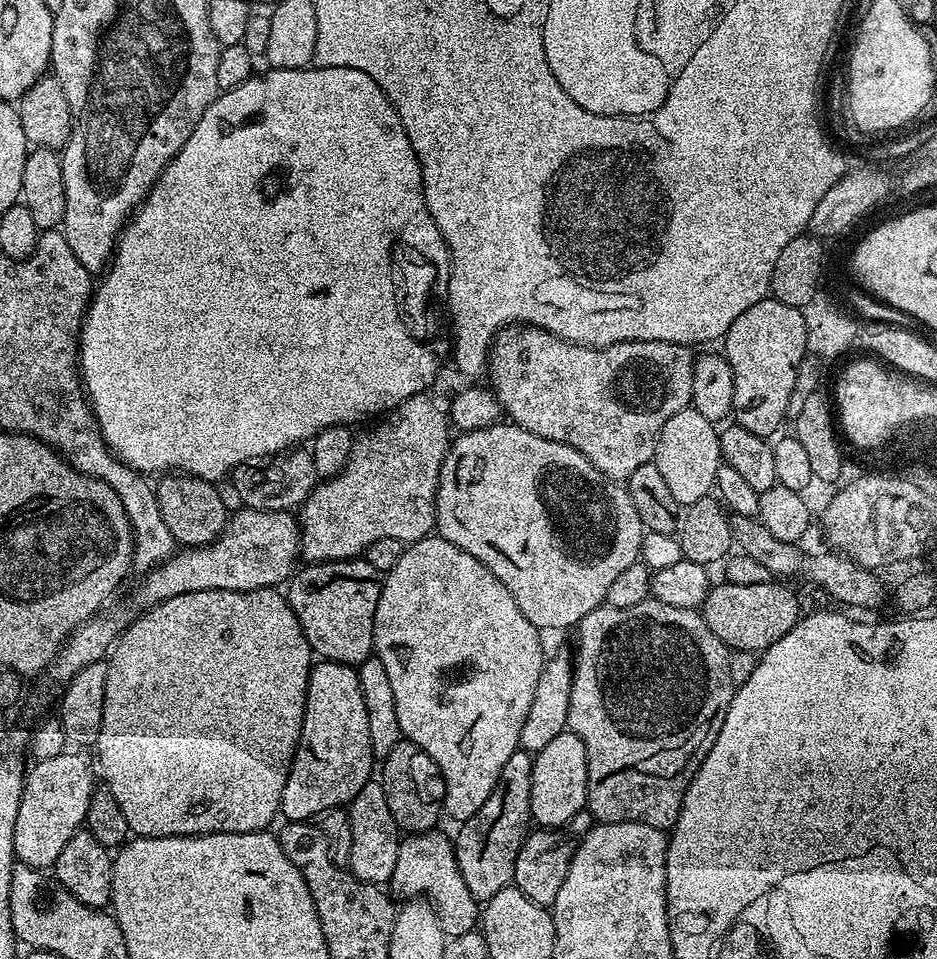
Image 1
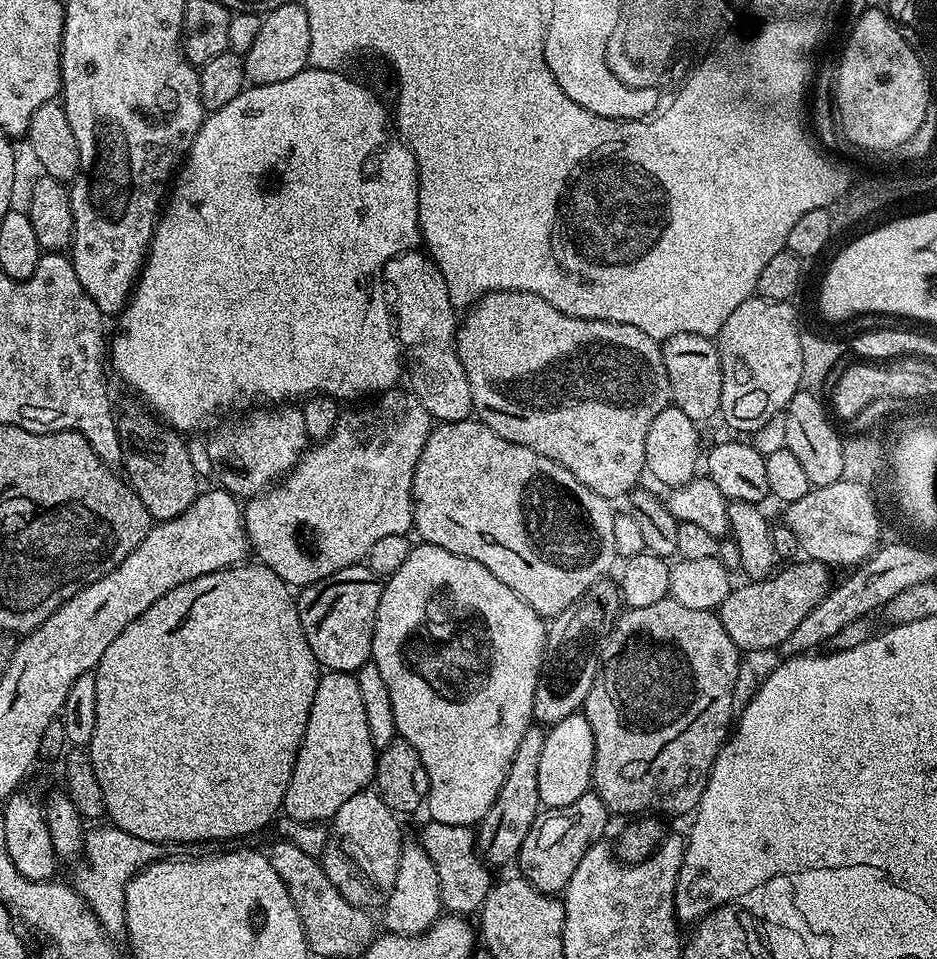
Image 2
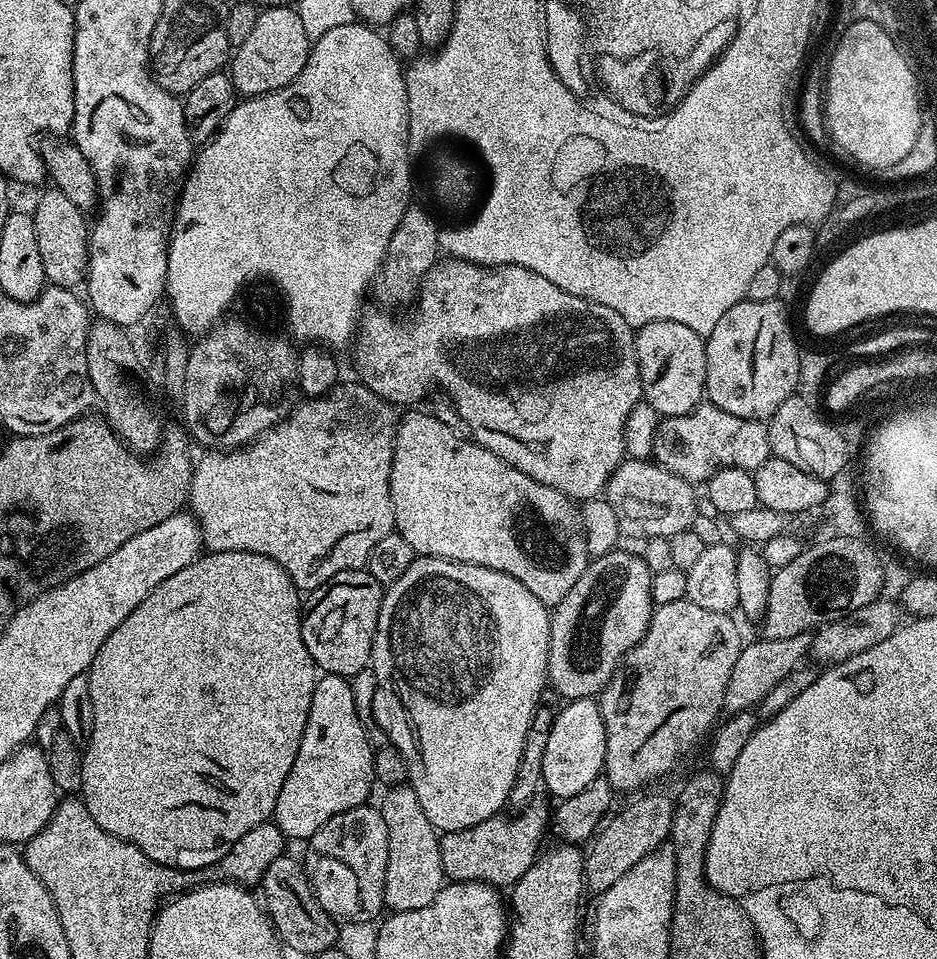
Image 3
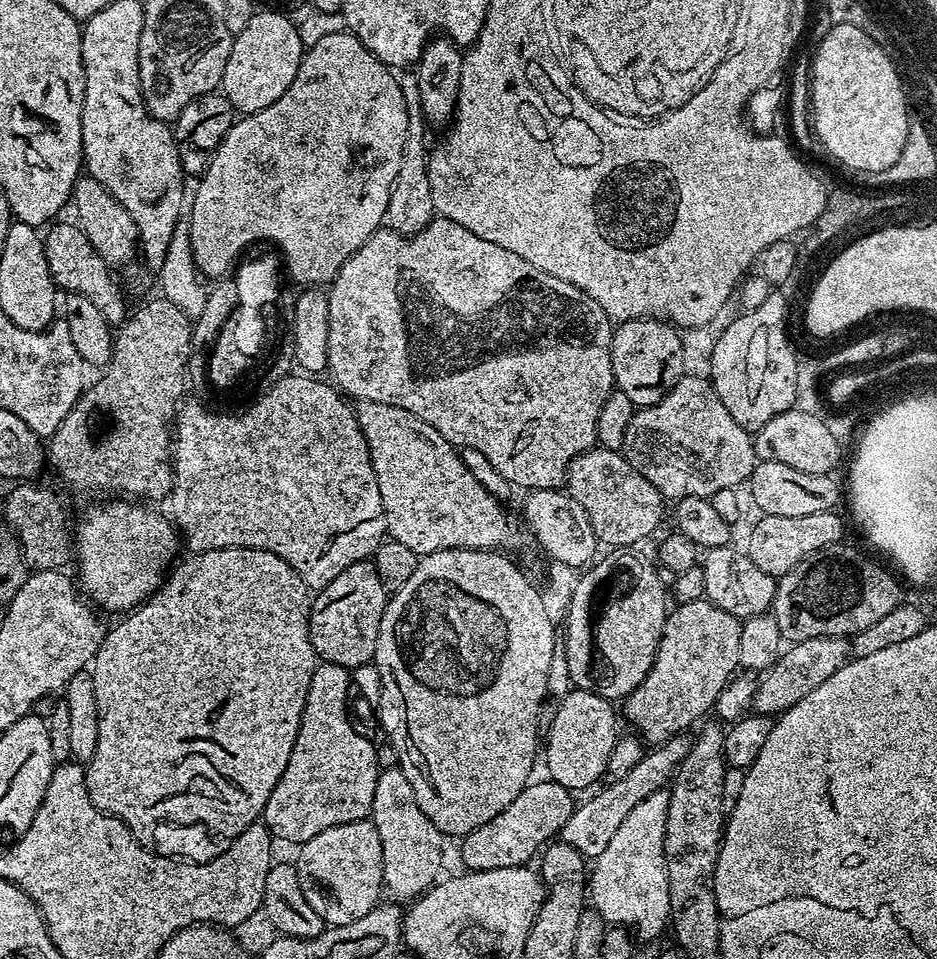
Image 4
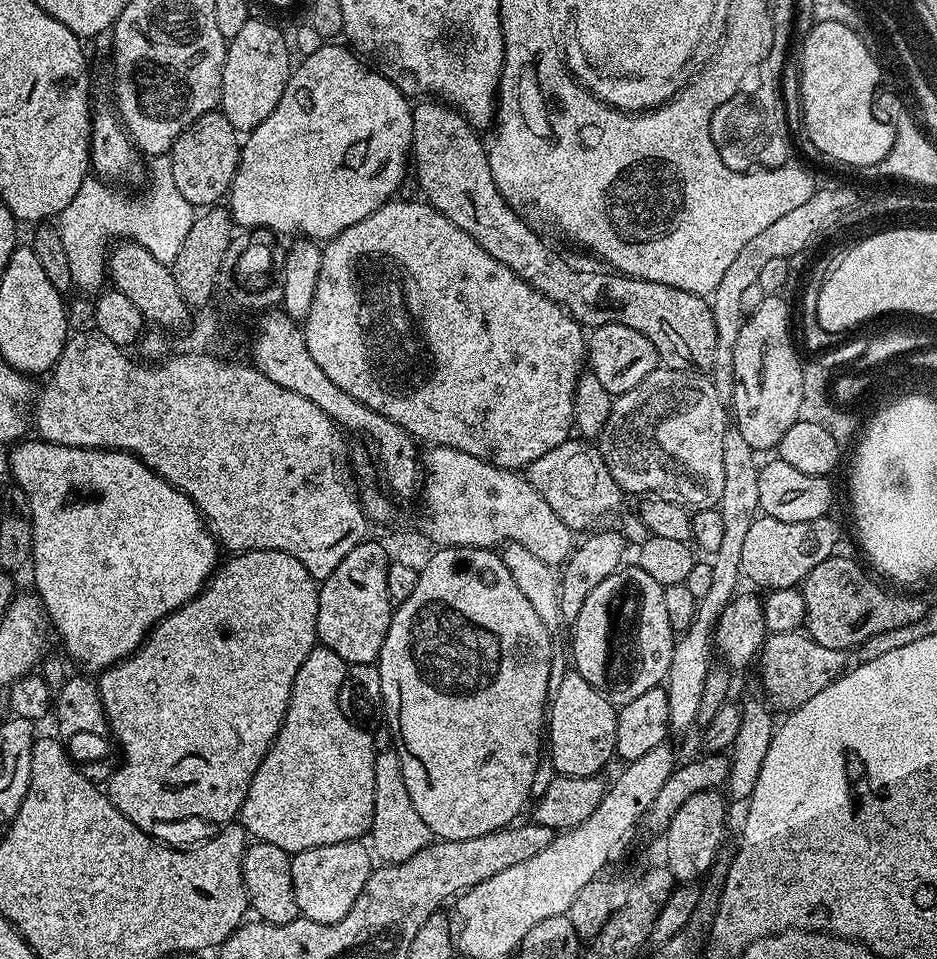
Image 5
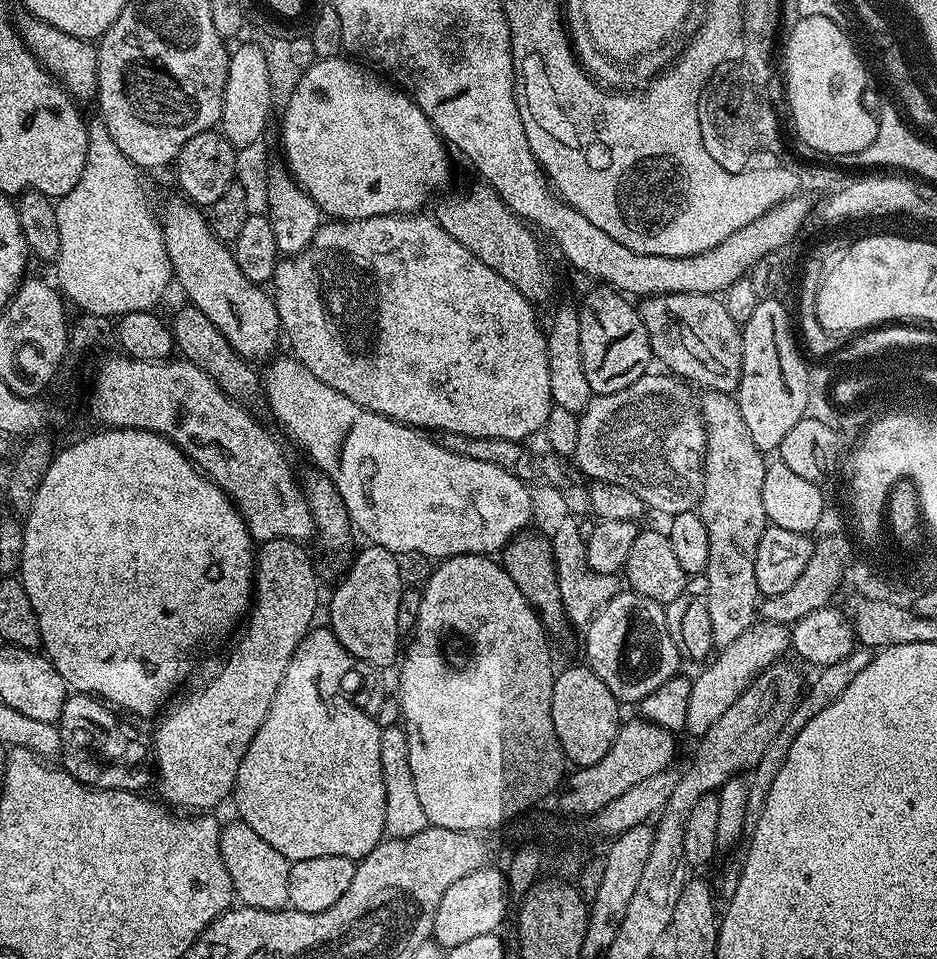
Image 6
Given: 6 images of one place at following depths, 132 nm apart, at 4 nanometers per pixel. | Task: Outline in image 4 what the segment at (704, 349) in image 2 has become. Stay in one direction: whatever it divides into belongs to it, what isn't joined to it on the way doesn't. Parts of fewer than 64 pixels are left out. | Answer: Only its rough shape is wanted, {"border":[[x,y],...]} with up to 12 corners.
{"border":[[660,318],[612,333],[615,387],[637,408],[685,375],[686,347]]}

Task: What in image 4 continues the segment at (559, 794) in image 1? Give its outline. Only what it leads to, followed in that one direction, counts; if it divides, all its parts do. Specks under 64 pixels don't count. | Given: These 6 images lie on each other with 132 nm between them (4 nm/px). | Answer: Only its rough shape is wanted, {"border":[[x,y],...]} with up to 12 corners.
{"border":[[581,688],[554,714],[542,760],[591,789],[618,739],[613,701]]}

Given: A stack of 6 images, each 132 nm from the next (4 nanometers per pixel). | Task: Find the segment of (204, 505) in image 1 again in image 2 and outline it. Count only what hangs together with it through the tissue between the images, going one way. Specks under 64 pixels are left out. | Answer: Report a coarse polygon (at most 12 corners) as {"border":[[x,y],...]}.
{"border":[[130,405],[123,471],[153,521],[198,495],[181,433]]}

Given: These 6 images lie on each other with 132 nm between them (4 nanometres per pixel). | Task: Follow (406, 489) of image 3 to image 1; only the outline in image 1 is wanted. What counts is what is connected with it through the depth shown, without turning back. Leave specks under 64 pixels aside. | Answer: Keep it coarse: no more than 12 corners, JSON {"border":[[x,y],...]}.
{"border":[[511,422],[460,432],[435,531],[538,630],[646,531],[627,487]]}

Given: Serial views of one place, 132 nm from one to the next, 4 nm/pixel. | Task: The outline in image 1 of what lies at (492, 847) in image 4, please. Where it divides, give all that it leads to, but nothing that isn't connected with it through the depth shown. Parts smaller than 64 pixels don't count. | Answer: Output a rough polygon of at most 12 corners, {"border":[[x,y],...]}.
{"border":[[440,830],[401,839],[393,897],[431,904],[445,937],[482,908]]}

